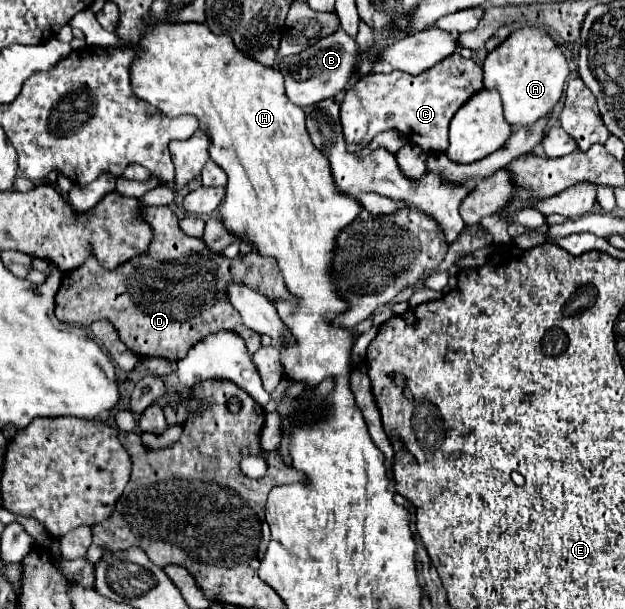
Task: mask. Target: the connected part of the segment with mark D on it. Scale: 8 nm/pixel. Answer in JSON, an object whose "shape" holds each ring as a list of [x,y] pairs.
{"shape":[[[145,206],[141,208],[141,218],[151,226],[153,240],[147,252],[131,258],[129,262],[117,266],[115,270],[105,270],[101,264],[89,256],[79,268],[67,272],[63,276],[61,288],[55,296],[57,302],[57,318],[65,324],[79,324],[89,328],[95,320],[109,320],[113,322],[115,330],[119,332],[119,338],[125,342],[125,346],[135,352],[137,356],[159,356],[167,360],[181,360],[187,356],[189,348],[197,344],[201,338],[215,334],[219,330],[231,330],[227,328],[227,284],[243,282],[251,286],[253,290],[259,290],[263,296],[267,296],[271,302],[275,300],[287,300],[291,298],[283,280],[281,272],[273,258],[263,258],[257,252],[251,252],[247,256],[237,256],[233,260],[225,258],[223,254],[213,254],[205,248],[203,240],[187,236],[179,228],[179,220],[173,214],[169,206]]]}

